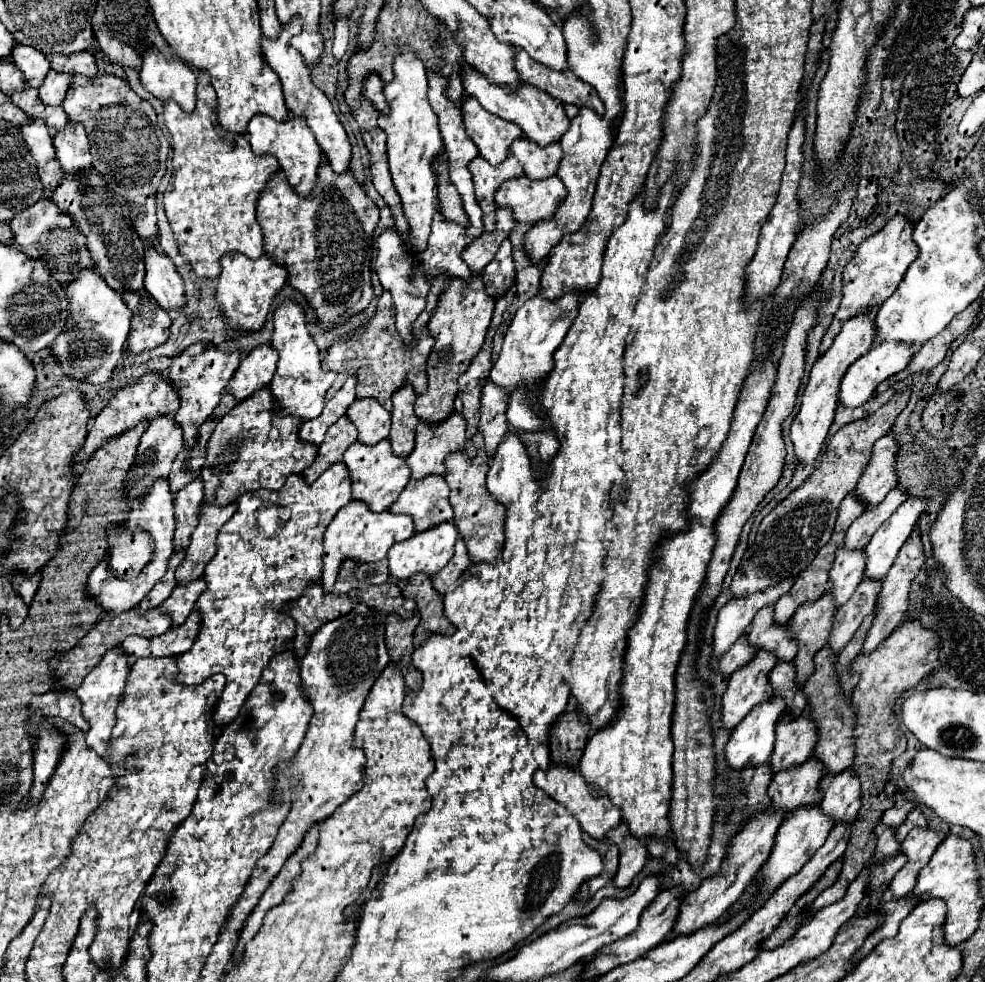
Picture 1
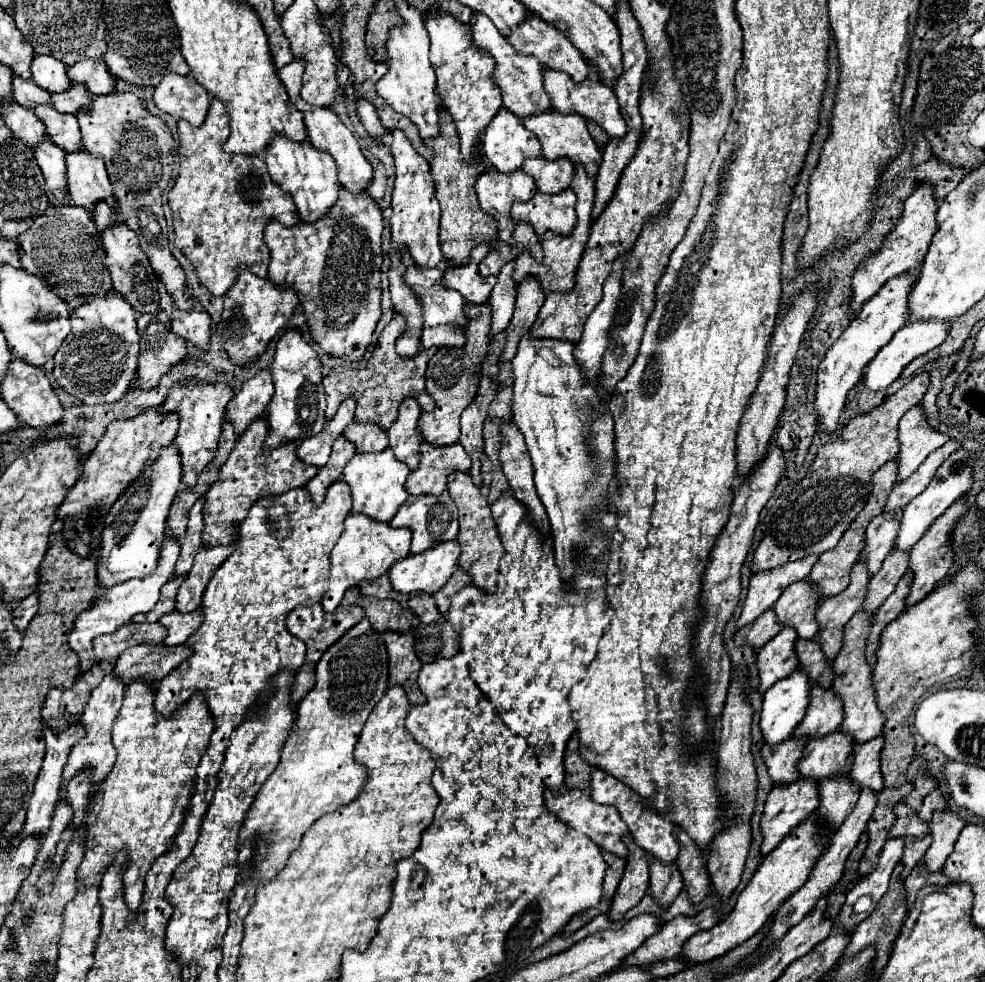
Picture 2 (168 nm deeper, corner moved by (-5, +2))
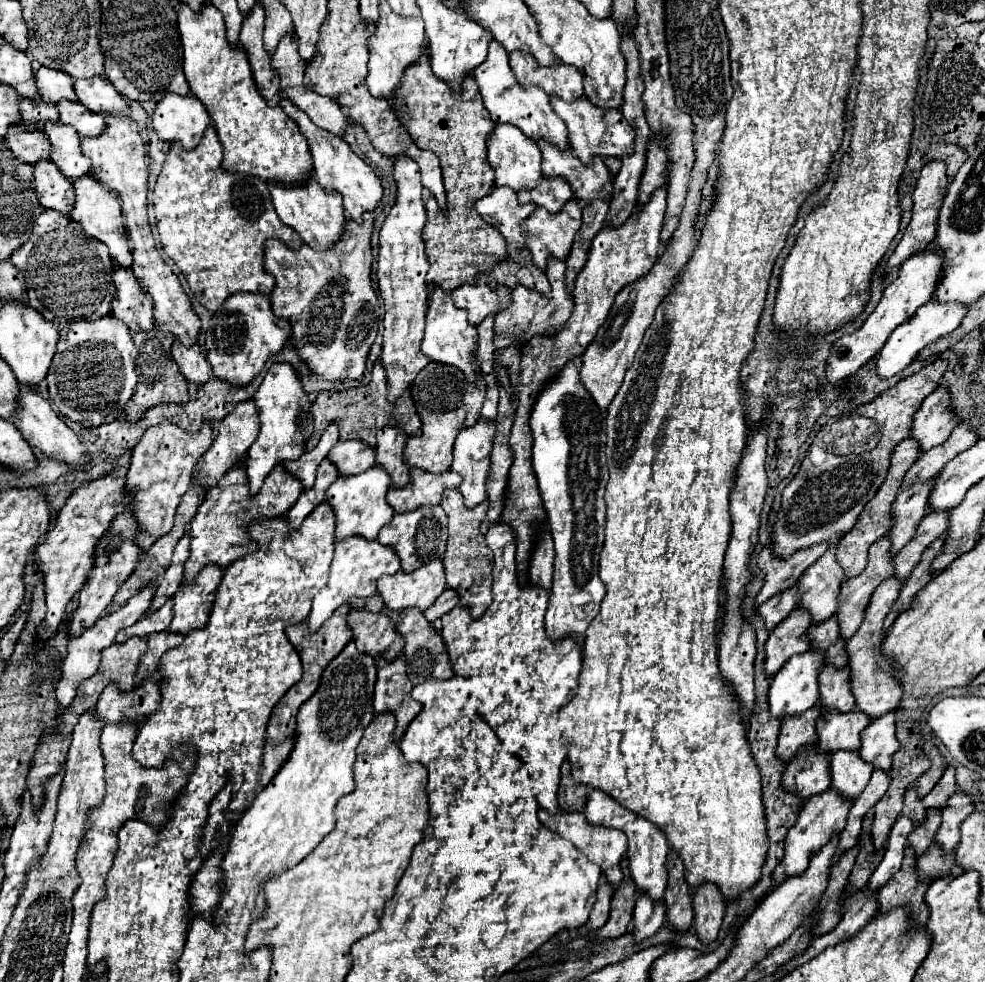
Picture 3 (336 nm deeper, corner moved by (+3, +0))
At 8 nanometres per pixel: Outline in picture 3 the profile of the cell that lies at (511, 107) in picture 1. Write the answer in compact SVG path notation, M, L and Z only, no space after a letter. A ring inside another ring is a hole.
M540 141L542 151L542 177L562 177L574 191L574 197L584 203L594 199L608 199L612 193L612 175L602 159L594 159L590 167L582 165L572 151L560 151L558 147Z

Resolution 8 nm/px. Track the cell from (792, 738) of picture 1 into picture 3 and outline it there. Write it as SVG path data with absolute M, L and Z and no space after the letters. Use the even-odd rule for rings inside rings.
M826 665L820 673L820 705L830 711L850 711L854 707L854 695L850 695L850 667L836 669Z

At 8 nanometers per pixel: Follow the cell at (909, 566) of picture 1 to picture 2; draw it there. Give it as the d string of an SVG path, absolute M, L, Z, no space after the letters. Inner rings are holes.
M956 501L952 507L948 507L948 509L926 529L926 533L922 535L922 539L910 549L908 571L914 575L914 579L912 579L910 593L908 593L908 597L906 597L906 607L904 607L904 609L908 609L910 605L920 603L920 601L932 591L932 587L934 587L934 585L948 573L948 569L952 567L952 551L950 551L950 543L948 543L948 533L950 533L950 529L954 527L956 519L960 519L964 513L966 513L964 501Z

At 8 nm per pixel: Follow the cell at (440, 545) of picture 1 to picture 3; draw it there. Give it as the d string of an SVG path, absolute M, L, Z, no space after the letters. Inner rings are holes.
M432 559L412 573L398 571L396 575L386 575L378 581L378 593L390 611L402 611L406 607L424 611L434 605L444 589L446 577L440 559Z

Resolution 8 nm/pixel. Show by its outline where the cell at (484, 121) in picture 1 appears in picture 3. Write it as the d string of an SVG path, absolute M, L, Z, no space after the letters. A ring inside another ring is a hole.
M496 125L494 133L488 139L488 161L496 171L496 187L510 187L512 191L530 191L538 185L538 181L542 179L540 173L540 163L542 163L542 155L538 145L528 139L518 127L514 125Z

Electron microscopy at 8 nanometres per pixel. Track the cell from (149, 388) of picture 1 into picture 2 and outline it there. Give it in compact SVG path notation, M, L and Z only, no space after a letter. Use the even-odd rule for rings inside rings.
M140 409L140 413L136 417L116 419L116 421L112 421L112 425L106 427L106 433L98 441L94 453L90 453L86 459L80 479L68 491L64 503L58 509L58 517L62 517L62 519L74 517L76 519L74 525L80 531L80 537L70 543L70 549L74 553L78 553L82 557L90 555L90 547L88 547L90 535L88 535L88 521L86 521L88 515L94 511L104 515L110 509L110 505L118 499L118 495L124 493L124 489L130 485L130 481L136 479L136 475L144 469L144 465L148 465L148 461L158 457L160 447L174 441L176 429L178 429L178 413L174 413L174 411L162 413L160 409Z

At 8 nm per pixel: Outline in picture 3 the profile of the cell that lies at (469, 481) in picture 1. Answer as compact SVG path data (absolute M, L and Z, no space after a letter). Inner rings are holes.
M448 489L442 495L442 509L448 515L448 545L446 553L442 557L444 573L448 587L458 591L460 605L470 609L470 615L482 617L486 607L492 603L492 567L494 567L494 555L490 547L486 545L484 537L480 535L480 523L486 519L488 501L480 503L474 511L470 511L462 503L462 495L458 489Z

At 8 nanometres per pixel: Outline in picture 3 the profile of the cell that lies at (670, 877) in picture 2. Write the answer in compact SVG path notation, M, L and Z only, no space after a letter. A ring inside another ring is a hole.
M640 895L634 907L634 919L632 919L632 937L636 943L652 937L666 919L666 911L662 901L652 901L646 895Z

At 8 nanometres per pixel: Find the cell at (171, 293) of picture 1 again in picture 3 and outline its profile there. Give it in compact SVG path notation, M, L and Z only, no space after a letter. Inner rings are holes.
M174 341L172 347L172 357L178 363L184 379L192 385L202 385L210 379L212 375L212 367L206 361L206 355L200 351L198 345L194 347L184 347L182 343Z

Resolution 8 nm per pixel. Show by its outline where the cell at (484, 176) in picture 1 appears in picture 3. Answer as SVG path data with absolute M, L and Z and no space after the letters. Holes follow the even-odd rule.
M494 187L490 195L476 203L476 209L486 223L504 235L510 247L510 259L522 259L520 251L526 247L526 231L522 231L520 223L536 211L536 205L520 205L510 187Z

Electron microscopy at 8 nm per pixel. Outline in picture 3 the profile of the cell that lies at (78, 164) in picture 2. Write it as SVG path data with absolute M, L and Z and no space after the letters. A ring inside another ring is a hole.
M90 175L76 179L72 185L76 189L76 203L74 203L72 219L76 223L80 223L88 235L92 235L96 241L104 243L110 249L110 255L112 255L112 259L116 261L118 267L130 269L132 267L132 253L128 249L128 237L126 237L126 229L124 229L118 197L114 193L106 191L102 187L102 183L92 179Z

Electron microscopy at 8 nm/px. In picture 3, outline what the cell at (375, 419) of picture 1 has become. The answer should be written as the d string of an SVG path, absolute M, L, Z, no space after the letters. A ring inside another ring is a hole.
M338 441L328 455L340 475L358 475L374 467L374 457L376 451L360 441Z

